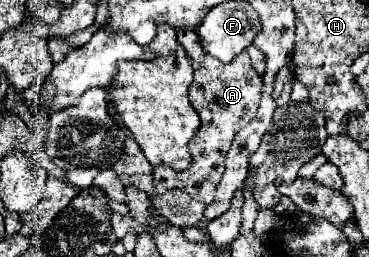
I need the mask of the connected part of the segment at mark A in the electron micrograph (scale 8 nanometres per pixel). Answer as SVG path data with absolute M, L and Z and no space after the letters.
M178 30L178 42L184 46L184 50L192 56L192 68L194 68L194 82L190 84L188 96L190 104L194 110L200 114L202 126L196 132L196 136L190 140L190 156L192 156L192 166L184 172L177 172L167 165L153 167L154 184L156 190L162 194L172 188L180 188L188 192L194 200L202 204L212 204L216 184L222 178L224 172L224 158L228 154L228 148L232 140L236 138L238 130L252 120L256 114L258 102L260 102L260 76L250 64L250 58L246 52L236 56L230 64L222 64L216 60L212 54L204 50L200 44L200 36L194 30Z

